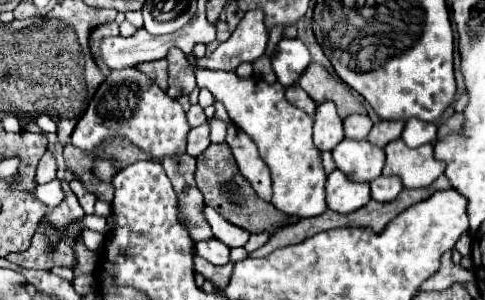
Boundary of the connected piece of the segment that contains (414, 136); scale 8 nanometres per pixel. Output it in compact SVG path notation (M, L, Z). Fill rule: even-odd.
M408 119L402 139L406 141L408 147L420 147L424 143L434 143L436 141L436 125L420 121L420 119Z

